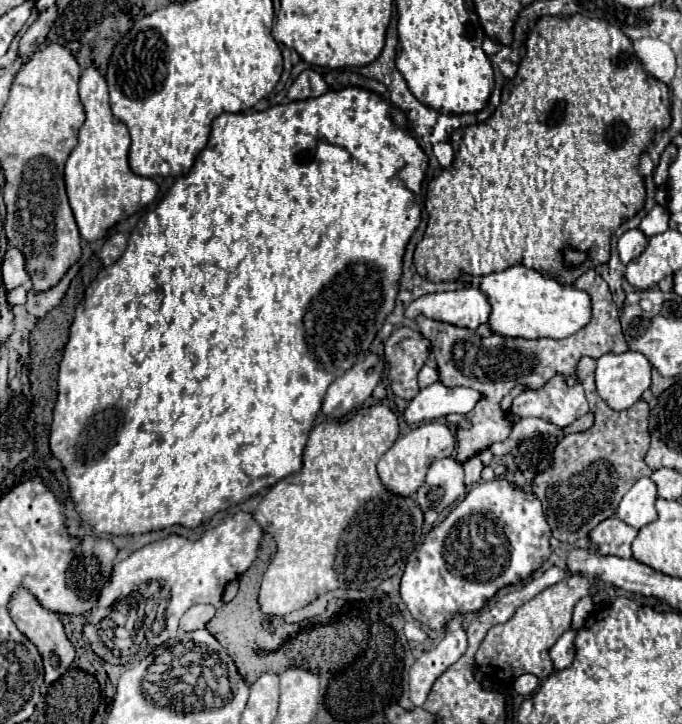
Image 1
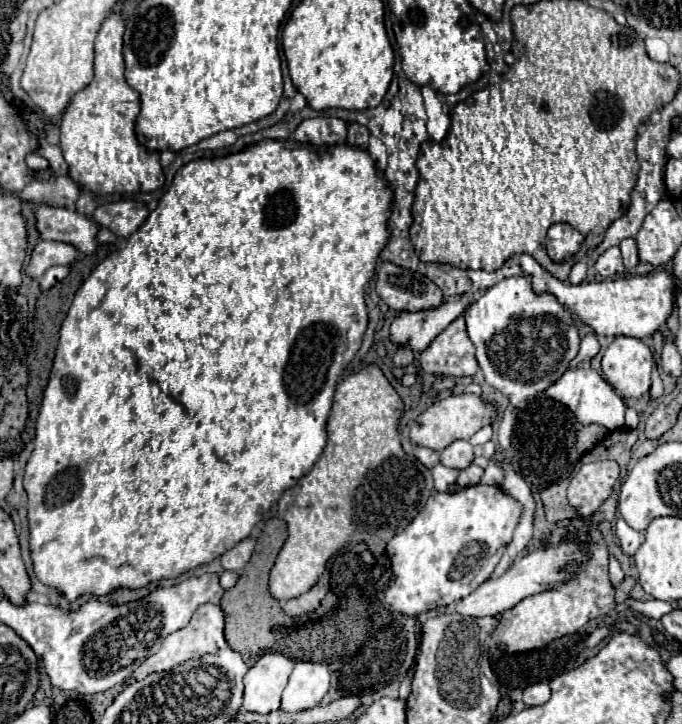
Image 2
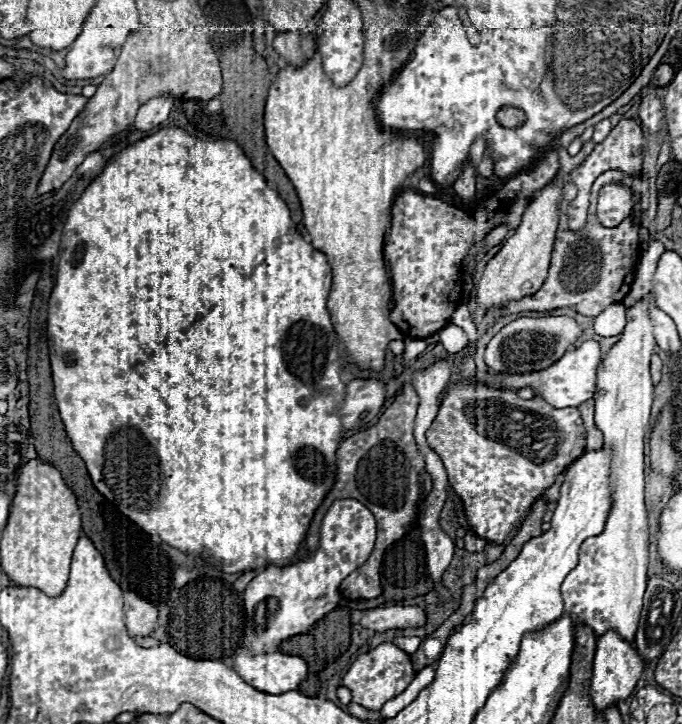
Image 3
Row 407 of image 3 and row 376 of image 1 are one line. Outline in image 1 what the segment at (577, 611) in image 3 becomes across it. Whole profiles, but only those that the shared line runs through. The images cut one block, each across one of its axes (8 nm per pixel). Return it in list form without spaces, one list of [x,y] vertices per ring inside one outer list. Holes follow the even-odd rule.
[[[628,350],[624,354],[608,352],[598,358],[598,366],[596,366],[598,396],[602,400],[606,400],[606,404],[612,410],[626,410],[642,398],[642,392],[646,388],[650,388],[650,374],[652,374],[652,364],[648,362],[648,358],[644,354],[634,352],[634,350]]]

